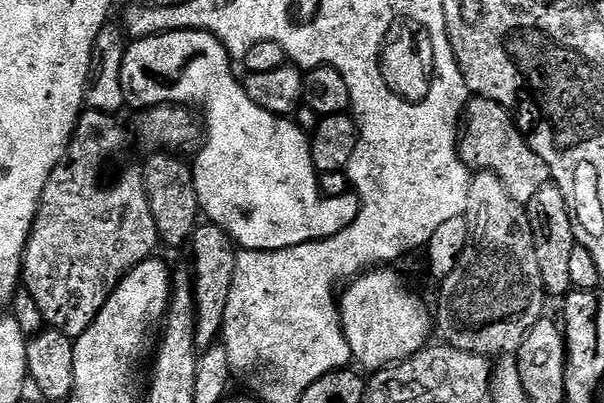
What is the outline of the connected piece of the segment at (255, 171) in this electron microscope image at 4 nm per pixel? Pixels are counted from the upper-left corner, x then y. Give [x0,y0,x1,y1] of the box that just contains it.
[122,29,360,253]

